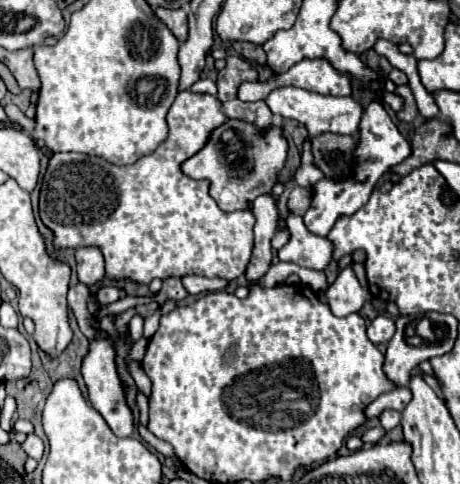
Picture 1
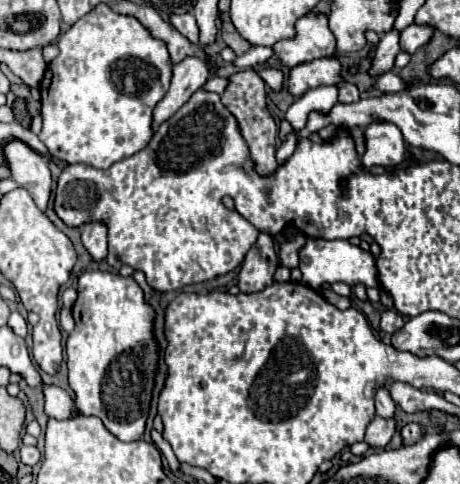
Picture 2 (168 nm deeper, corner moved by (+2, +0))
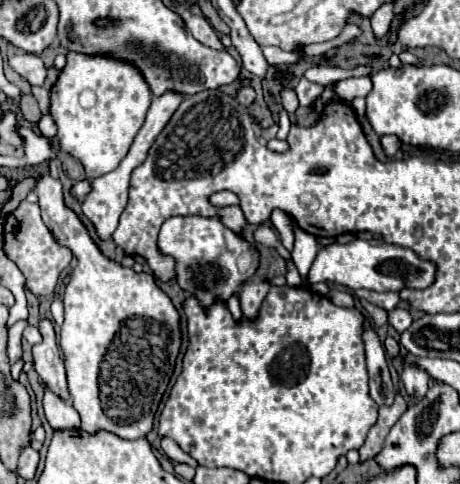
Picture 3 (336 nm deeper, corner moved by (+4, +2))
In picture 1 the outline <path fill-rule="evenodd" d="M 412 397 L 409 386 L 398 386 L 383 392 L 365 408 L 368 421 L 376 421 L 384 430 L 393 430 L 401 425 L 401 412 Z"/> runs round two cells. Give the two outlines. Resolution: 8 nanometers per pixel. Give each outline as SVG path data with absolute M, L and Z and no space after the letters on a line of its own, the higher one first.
M398 386L392 391L383 392L365 408L368 421L376 421L378 415L384 410L391 409L401 413L412 397L409 386Z
M391 409L384 410L378 415L376 422L384 430L393 430L396 426L401 425L401 413Z

